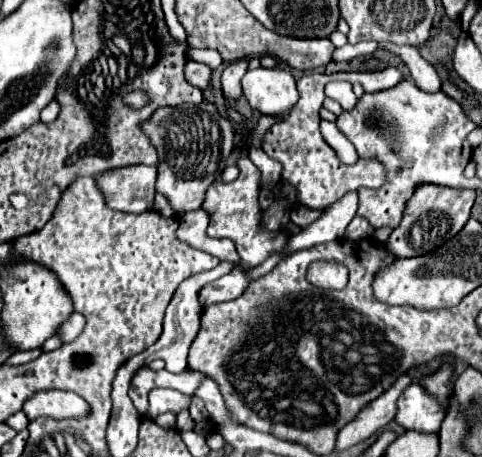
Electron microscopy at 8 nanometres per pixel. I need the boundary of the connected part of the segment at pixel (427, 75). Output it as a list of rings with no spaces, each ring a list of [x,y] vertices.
[[[383,44],[383,50],[391,50],[403,58],[403,62],[411,68],[411,78],[419,84],[419,88],[425,88],[429,92],[435,92],[441,88],[441,80],[437,80],[435,68],[419,54],[415,46],[397,46],[397,44]]]

